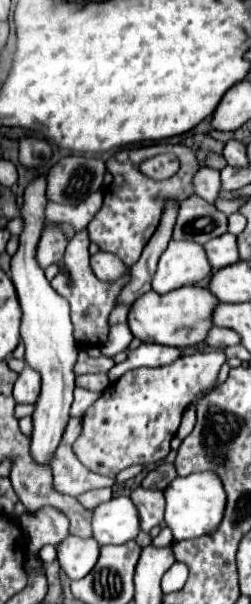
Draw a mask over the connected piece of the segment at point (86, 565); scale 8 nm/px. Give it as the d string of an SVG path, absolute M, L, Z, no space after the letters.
M68 535L60 545L58 545L58 561L62 571L70 579L80 579L92 571L100 555L100 545L94 537L82 539Z

